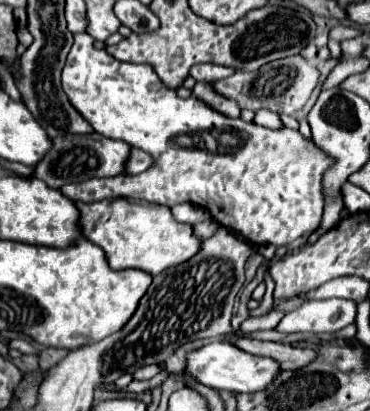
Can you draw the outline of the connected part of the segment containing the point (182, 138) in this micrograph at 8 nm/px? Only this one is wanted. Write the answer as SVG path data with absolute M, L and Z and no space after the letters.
M86 32L74 34L74 44L62 70L62 88L70 104L98 134L124 140L132 148L140 148L152 156L152 166L142 174L90 178L62 186L60 192L72 202L98 202L104 198L138 198L162 206L190 202L208 210L214 222L240 232L252 244L286 246L320 228L326 208L322 178L324 172L334 166L334 160L298 130L288 126L276 130L264 128L256 122L222 116L196 96L180 98L176 90L162 84L150 64L116 60L106 50L94 48L94 40Z

